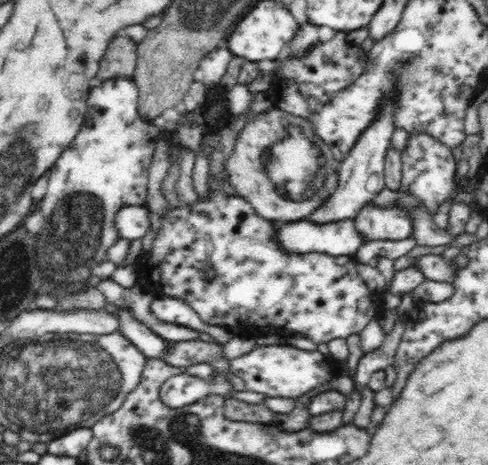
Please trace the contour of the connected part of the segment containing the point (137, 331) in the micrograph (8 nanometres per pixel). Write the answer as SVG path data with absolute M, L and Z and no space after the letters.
M127 308L119 309L119 315L116 318L120 324L120 333L134 343L147 358L162 360L162 356L166 354L166 350L168 350L168 346L171 346L171 343L162 339L153 330L146 327L144 323L134 319Z

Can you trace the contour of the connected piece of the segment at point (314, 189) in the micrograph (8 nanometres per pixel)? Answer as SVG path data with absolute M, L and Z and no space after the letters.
M273 104L270 110L252 116L244 124L233 153L225 162L224 174L228 175L228 181L237 193L252 205L256 214L283 224L307 219L328 200L338 187L340 164L333 158L330 146L314 132L312 124Z

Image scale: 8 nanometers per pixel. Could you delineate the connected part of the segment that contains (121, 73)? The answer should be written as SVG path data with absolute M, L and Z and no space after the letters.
M119 34L110 41L105 56L100 60L99 79L130 79L137 66L137 42Z

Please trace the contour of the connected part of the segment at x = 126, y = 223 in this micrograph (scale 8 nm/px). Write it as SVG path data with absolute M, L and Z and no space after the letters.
M122 206L116 216L114 216L114 225L118 229L119 238L128 240L138 240L144 238L150 230L150 220L145 206Z

